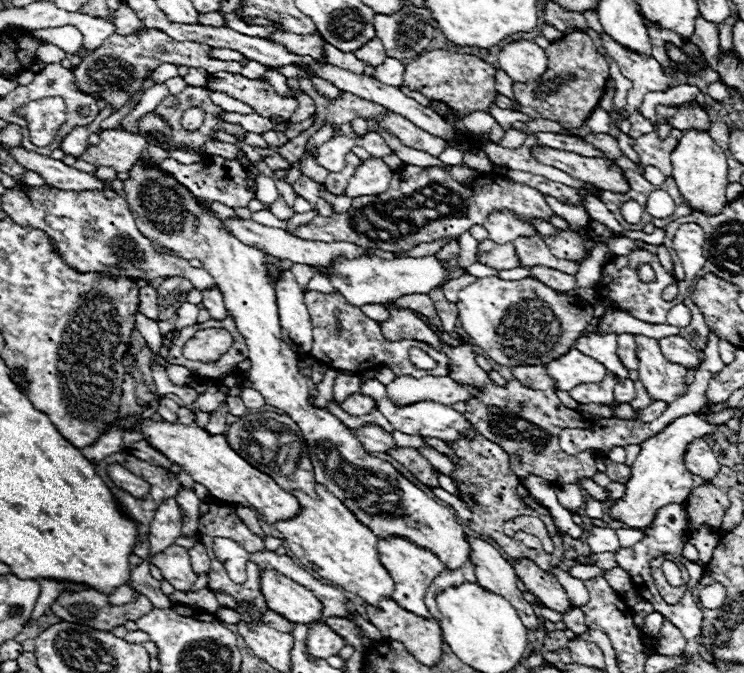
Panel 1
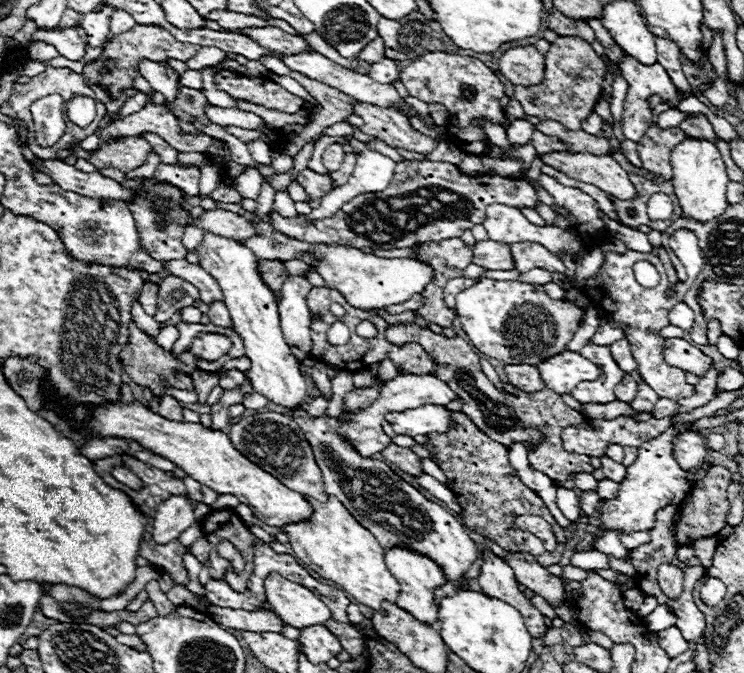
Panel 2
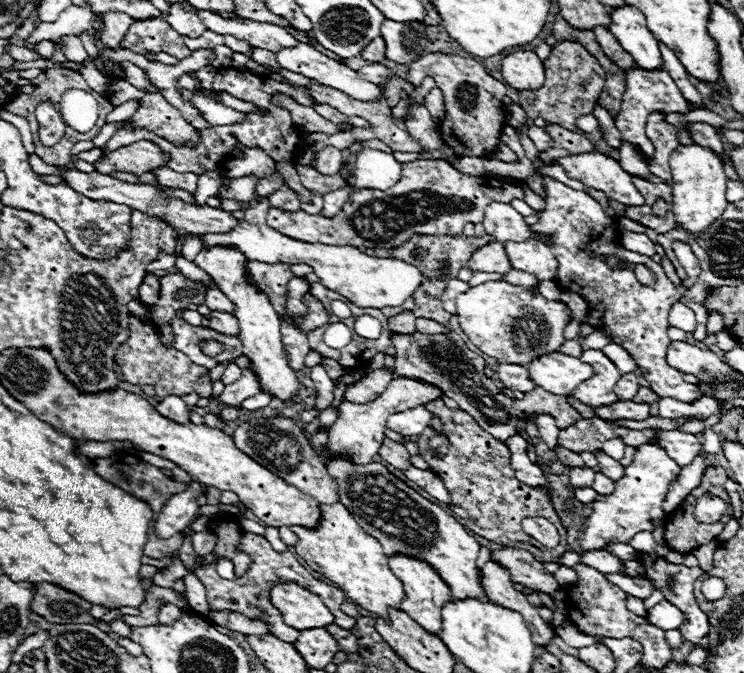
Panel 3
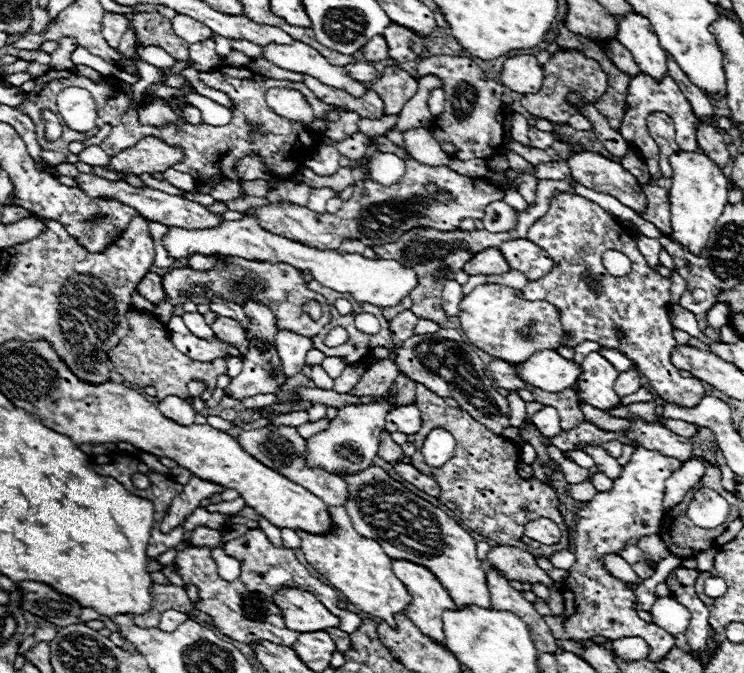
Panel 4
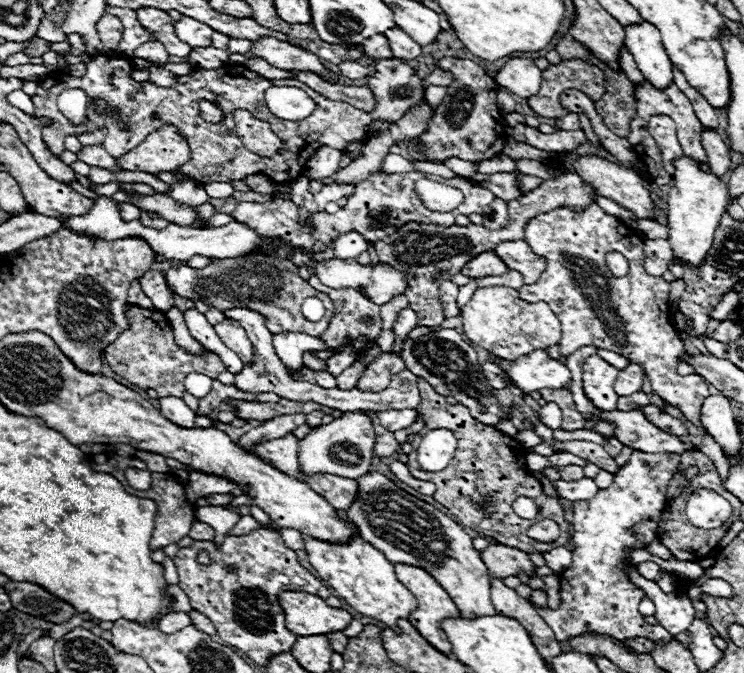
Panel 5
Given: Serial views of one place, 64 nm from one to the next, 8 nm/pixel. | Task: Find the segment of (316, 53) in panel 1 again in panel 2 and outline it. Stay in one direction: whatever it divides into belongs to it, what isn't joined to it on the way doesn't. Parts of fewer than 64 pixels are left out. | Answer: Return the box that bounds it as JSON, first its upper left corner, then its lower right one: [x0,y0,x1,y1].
[234,26,308,52]

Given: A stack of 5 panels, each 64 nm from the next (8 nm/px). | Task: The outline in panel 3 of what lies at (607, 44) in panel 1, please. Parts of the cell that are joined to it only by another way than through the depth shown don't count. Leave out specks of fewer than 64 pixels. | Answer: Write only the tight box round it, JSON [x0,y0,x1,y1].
[616,68,690,156]

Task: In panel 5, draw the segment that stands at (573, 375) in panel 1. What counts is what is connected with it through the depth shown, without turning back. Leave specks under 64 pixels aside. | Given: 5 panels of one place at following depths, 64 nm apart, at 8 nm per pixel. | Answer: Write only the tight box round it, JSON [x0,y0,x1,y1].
[508,350,570,392]

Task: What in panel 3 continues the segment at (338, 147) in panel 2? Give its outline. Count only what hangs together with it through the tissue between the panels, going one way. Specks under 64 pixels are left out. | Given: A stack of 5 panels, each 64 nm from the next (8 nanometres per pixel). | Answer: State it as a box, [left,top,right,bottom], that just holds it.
[312,146,342,176]

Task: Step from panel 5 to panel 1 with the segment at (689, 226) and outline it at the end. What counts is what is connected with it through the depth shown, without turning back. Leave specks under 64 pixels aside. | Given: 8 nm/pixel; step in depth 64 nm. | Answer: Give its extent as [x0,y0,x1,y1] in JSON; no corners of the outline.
[672,130,728,214]

